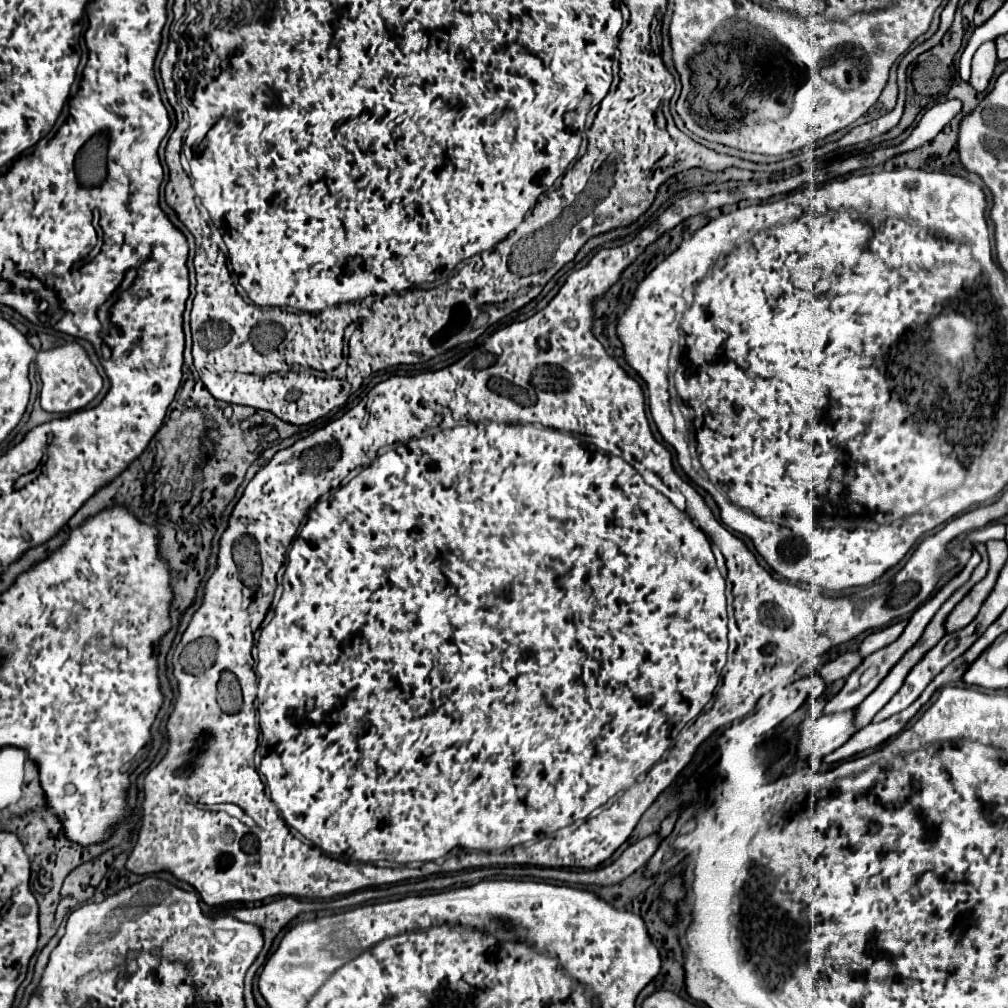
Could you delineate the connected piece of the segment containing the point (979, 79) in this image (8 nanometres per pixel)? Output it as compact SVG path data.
M986 42L976 50L976 54L972 58L972 76L970 76L970 84L974 86L974 90L982 92L988 86L988 80L994 72L996 60L998 60L998 56L996 56L994 42Z

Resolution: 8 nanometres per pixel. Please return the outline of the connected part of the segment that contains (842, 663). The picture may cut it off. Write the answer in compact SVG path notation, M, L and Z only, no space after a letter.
M846 652L846 654L838 656L836 660L824 664L824 666L818 670L818 674L822 676L822 680L824 680L826 684L832 684L832 682L838 680L838 678L846 678L860 662L862 662L862 658L860 658L856 652Z

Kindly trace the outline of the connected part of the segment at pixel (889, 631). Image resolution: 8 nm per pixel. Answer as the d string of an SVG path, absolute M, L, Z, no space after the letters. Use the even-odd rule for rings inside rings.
M896 622L896 624L892 624L892 626L886 626L886 628L878 630L876 634L866 636L864 642L862 642L860 648L858 648L858 654L860 654L862 658L866 658L866 656L874 654L876 650L880 650L880 648L892 644L892 642L902 634L904 626L906 626L906 622Z

